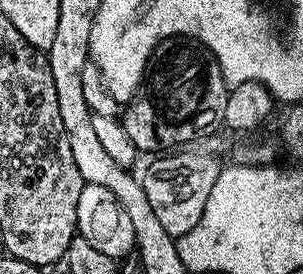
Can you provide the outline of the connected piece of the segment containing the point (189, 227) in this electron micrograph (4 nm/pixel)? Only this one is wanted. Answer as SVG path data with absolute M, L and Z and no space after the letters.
M172 151L167 155L157 156L153 160L157 161L145 173L142 173L146 199L150 199L150 207L158 219L158 223L162 223L162 227L166 227L166 231L173 239L178 239L182 235L194 231L198 219L202 219L206 199L210 199L210 187L214 187L222 168L221 162L216 162L217 158L207 151L201 151L201 153L184 152L188 151Z

